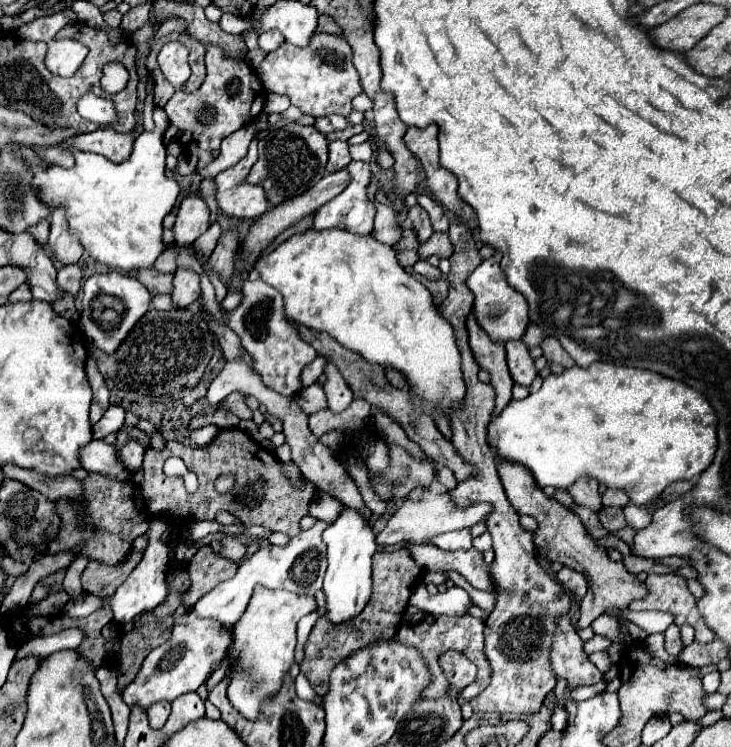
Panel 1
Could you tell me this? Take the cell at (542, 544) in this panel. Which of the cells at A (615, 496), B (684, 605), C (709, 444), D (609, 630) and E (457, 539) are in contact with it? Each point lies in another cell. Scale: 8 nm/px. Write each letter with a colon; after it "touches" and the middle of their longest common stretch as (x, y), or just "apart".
A: apart
B: touches (640, 597)
C: touches (525, 469)
D: touches (596, 617)
E: apart

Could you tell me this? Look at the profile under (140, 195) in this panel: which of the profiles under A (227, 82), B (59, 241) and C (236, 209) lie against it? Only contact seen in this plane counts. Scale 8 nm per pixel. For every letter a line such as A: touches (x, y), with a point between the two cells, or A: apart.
A: touches (165, 115)
B: touches (68, 225)
C: apart

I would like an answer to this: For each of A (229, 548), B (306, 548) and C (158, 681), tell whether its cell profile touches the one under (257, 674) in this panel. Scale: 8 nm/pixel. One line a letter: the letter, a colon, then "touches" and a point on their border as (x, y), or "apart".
A: apart
B: touches (270, 588)
C: touches (229, 646)

